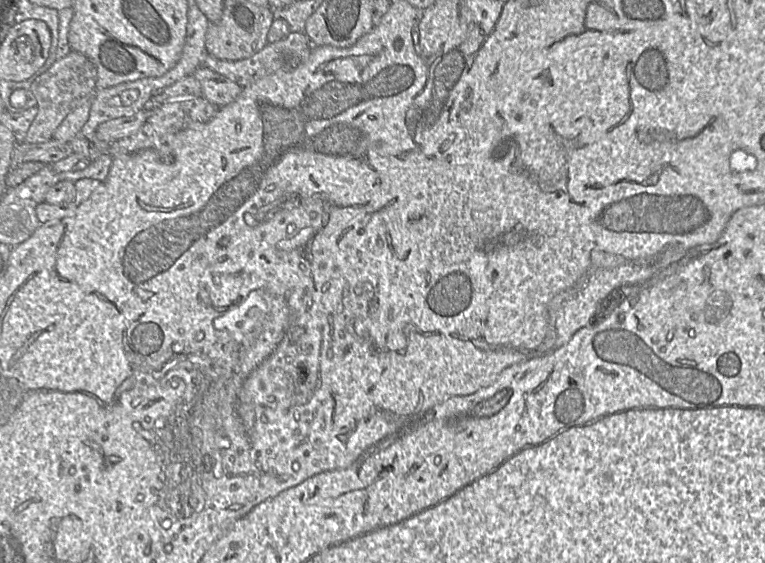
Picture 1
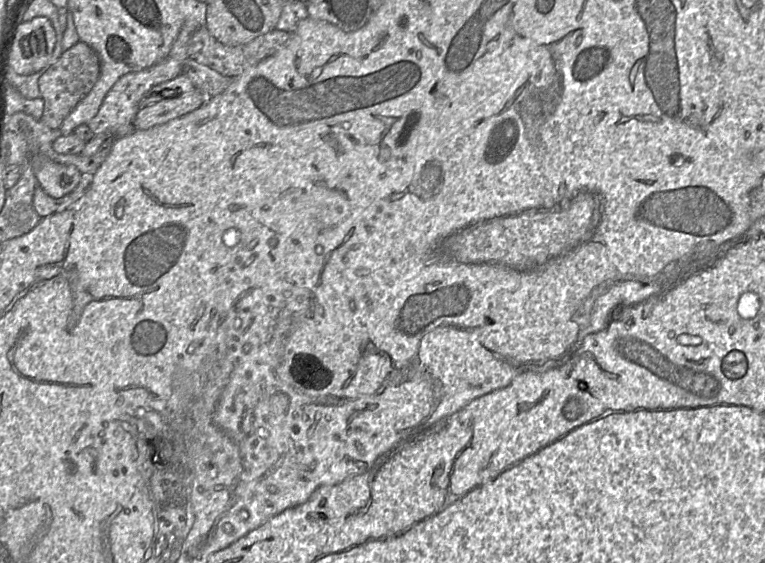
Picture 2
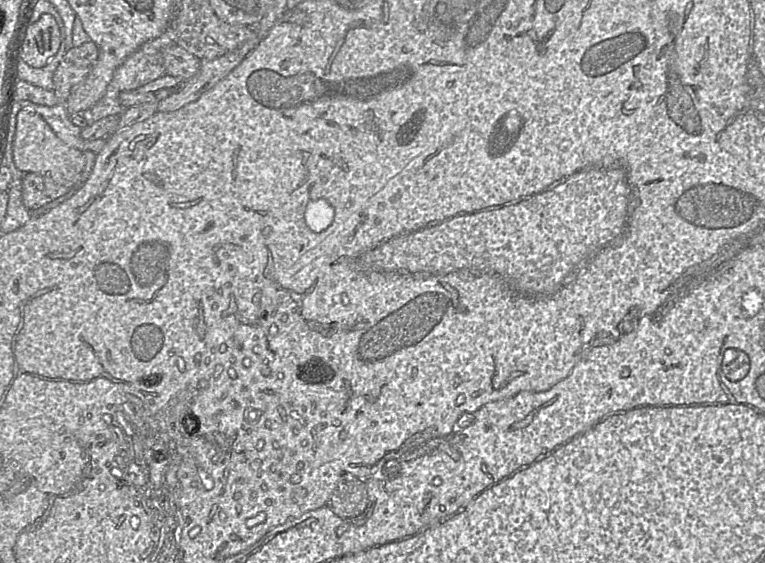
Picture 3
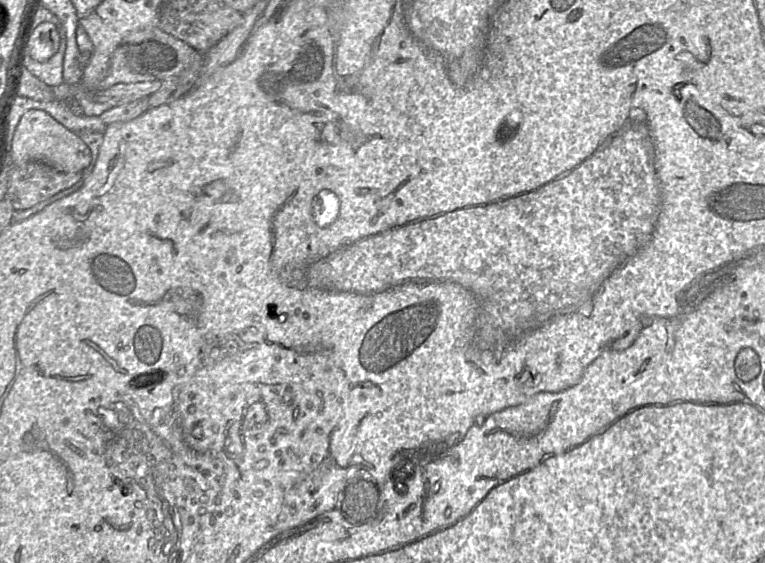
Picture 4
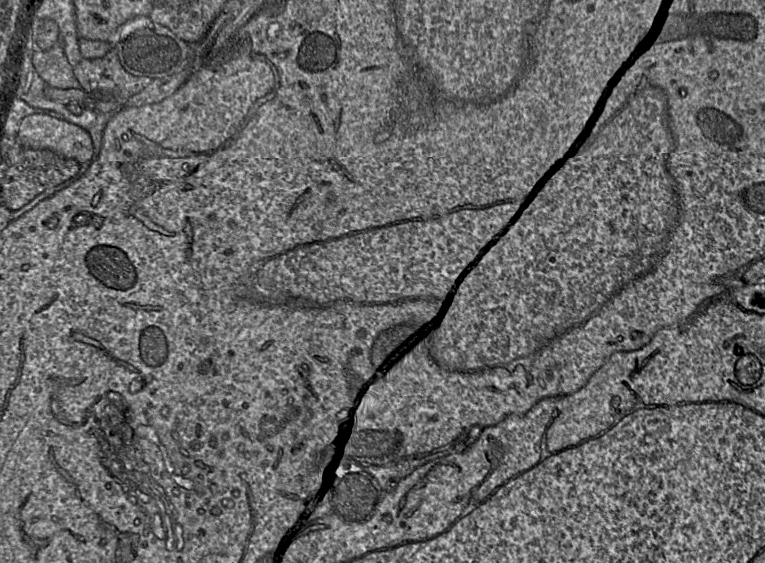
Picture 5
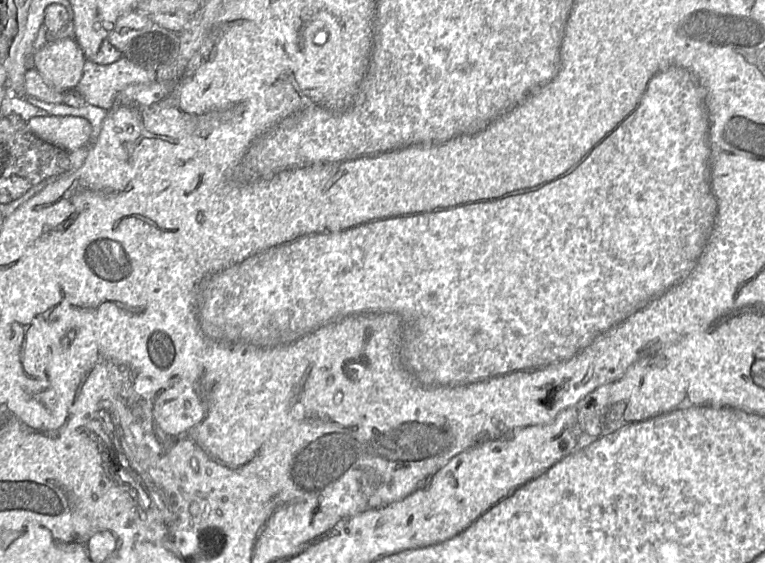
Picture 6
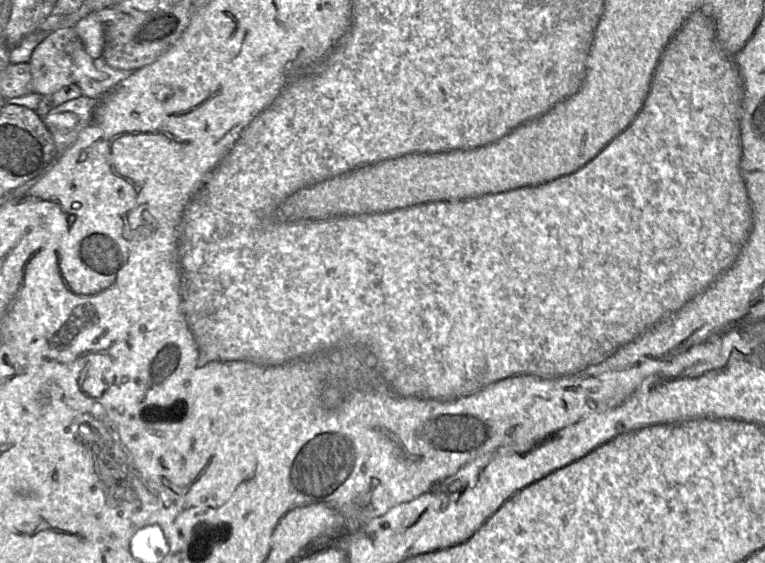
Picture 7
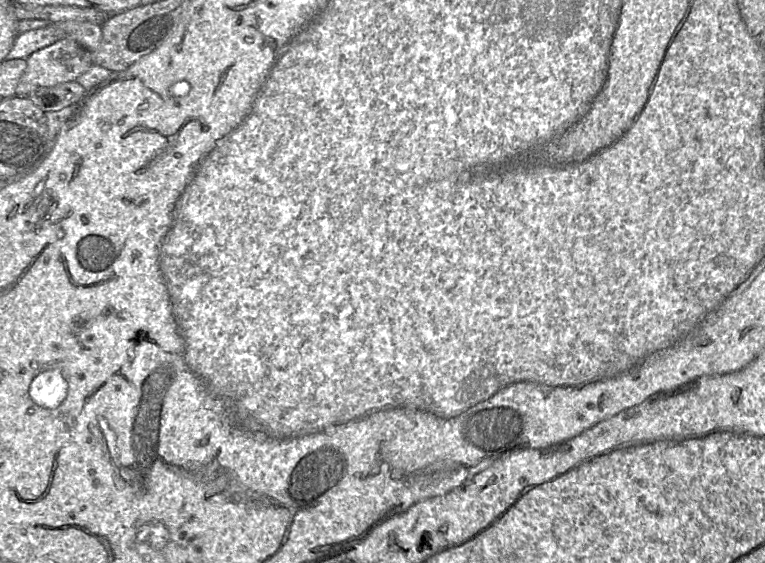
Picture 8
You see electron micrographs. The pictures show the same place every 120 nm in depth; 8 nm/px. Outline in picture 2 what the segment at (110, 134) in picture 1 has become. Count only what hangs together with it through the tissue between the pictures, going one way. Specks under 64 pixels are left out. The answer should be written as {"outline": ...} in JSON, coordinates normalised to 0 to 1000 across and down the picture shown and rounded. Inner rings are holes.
{"outline":[[[259,158],[226,174],[217,174],[199,187],[182,192],[174,213],[178,231],[193,231],[238,208],[264,188],[271,172]]]}

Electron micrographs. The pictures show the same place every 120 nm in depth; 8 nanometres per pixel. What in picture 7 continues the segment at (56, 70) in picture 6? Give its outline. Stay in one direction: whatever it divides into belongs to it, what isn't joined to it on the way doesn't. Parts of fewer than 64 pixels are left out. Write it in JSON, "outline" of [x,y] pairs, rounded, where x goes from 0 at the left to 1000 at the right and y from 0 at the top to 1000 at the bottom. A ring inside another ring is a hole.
{"outline":[[[94,48],[80,50],[63,60],[43,89],[39,108],[42,163],[54,171],[71,165],[107,139],[136,142],[139,131],[125,124],[119,103]]]}

